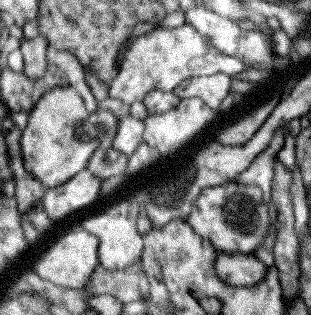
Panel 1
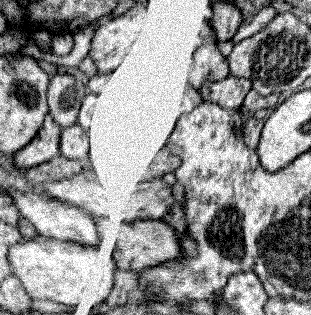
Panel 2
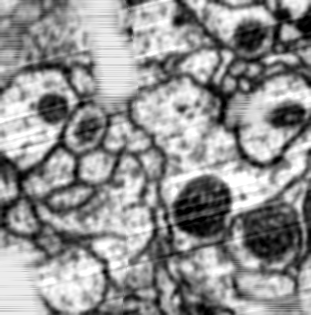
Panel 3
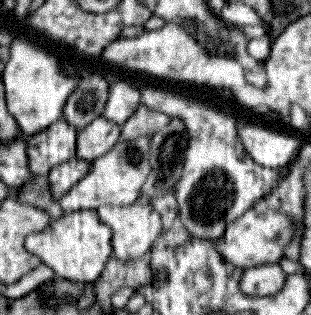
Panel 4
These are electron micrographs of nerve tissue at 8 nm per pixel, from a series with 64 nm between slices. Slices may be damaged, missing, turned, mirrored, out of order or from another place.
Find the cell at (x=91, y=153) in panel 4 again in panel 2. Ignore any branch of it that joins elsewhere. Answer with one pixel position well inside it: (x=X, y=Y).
(x=74, y=143)

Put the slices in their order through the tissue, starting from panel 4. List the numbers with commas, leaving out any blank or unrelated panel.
4, 1, 3, 2

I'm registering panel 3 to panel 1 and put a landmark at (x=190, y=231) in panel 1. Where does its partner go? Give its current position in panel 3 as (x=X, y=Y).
(x=217, y=252)

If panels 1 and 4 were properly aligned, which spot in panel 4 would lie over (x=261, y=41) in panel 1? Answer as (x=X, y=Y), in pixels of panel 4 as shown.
(x=246, y=50)

